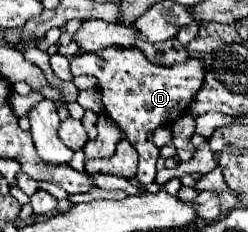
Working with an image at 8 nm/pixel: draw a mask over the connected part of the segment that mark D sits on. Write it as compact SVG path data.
M108 47L96 53L78 53L70 59L72 75L94 75L100 81L104 109L110 119L124 131L128 143L138 151L138 183L148 185L156 175L156 159L160 157L160 149L152 143L152 131L160 125L172 125L184 111L190 101L196 97L204 83L204 65L200 59L188 59L184 63L172 67L160 67L146 59L142 51L136 47L116 49Z

